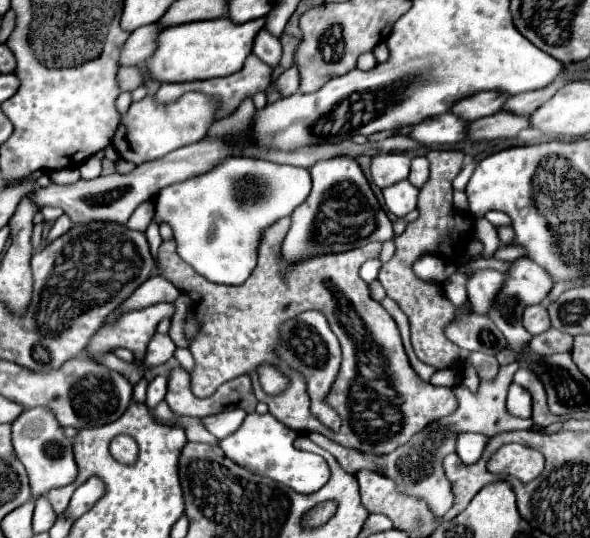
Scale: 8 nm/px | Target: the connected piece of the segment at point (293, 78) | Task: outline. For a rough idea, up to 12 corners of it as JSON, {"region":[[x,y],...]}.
{"region":[[292,66],[276,80],[282,96],[300,88],[300,72]]}

